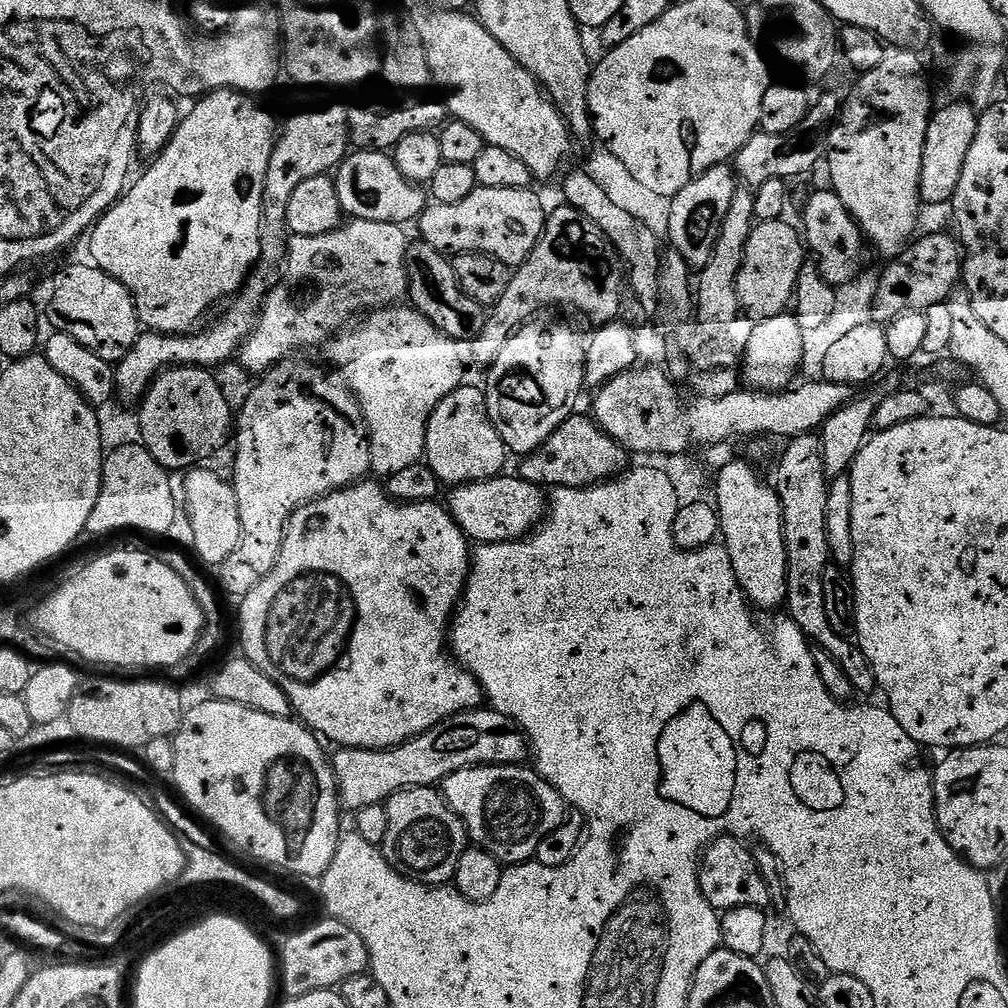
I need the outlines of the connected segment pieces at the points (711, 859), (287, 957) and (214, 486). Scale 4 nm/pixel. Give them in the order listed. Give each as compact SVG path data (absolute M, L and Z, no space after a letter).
M720 836L704 849L700 857L700 889L706 902L721 914L735 908L767 909L772 903L770 890L752 861L752 852L744 844L747 843L735 836Z
M324 918L321 924L294 933L284 944L284 988L289 997L336 990L350 978L368 971L368 951L362 938L341 920Z
M197 466L187 473L182 492L182 508L188 511L188 528L192 531L192 544L199 563L219 566L234 554L240 545L242 518L238 518L238 494L234 494L231 483L224 480L208 466Z

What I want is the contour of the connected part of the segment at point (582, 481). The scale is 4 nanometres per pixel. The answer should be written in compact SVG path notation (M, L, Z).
M573 414L546 438L546 442L538 450L529 452L519 461L518 475L521 480L558 488L587 488L594 484L603 484L613 479L629 467L629 453L614 438L610 438L596 423L591 415Z

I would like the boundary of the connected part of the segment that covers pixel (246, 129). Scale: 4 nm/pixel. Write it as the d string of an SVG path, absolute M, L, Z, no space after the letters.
M222 88L218 92L209 92L203 98L197 99L195 103L193 103L196 105L194 105L189 112L186 112L186 115L183 117L183 119L181 119L180 125L176 127L175 134L170 138L170 142L164 148L163 152L161 152L155 160L151 161L151 163L147 165L148 169L146 169L145 172L137 178L136 185L134 185L134 180L134 183L127 189L127 191L125 191L124 195L121 196L120 199L117 200L116 203L113 204L112 207L109 208L99 220L96 221L94 227L91 229L90 235L87 237L87 240L89 239L88 252L90 255L92 255L92 257L90 257L91 263L95 265L95 267L101 268L101 270L106 274L110 274L110 278L114 278L118 282L122 282L122 286L126 286L126 290L132 295L133 302L136 303L136 312L138 315L140 315L141 325L143 325L145 329L154 332L162 332L165 334L191 333L193 329L197 327L195 324L198 323L199 320L202 319L203 316L206 315L207 312L210 311L220 299L223 298L223 296L228 296L227 298L235 297L237 293L243 289L244 285L248 283L250 277L253 275L254 269L252 269L252 267L254 267L259 260L262 260L262 239L260 240L260 232L262 233L262 229L264 228L264 187L266 186L266 174L270 170L270 158L272 157L274 146L276 145L276 137L278 135L278 120L276 124L275 118L272 117L271 110L268 108L263 108L263 106L260 105L256 100L259 99L257 99L255 95L247 92L234 92L230 88Z

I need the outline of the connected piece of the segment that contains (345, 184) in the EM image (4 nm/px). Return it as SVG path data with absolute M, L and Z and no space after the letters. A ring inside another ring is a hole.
M356 150L335 169L334 179L338 190L338 202L342 206L345 217L366 222L394 223L408 226L408 223L419 221L421 214L430 203L430 196L421 185L412 183L398 170L395 159L384 150Z

